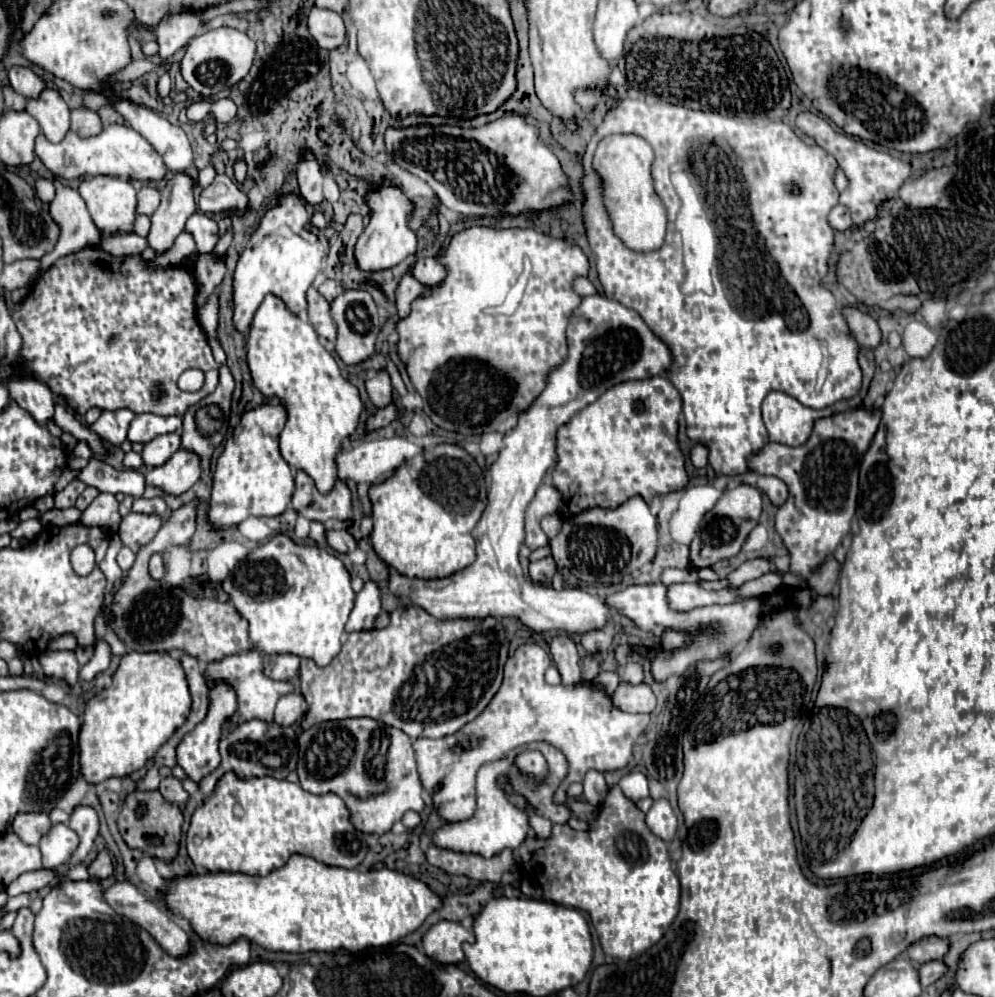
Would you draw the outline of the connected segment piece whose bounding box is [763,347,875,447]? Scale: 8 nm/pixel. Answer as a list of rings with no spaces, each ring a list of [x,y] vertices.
[[[861,347],[859,349],[859,365],[861,365],[861,371],[863,371],[863,385],[859,389],[859,395],[855,395],[853,399],[841,399],[837,401],[835,405],[827,407],[827,409],[821,409],[821,411],[815,411],[815,409],[809,409],[805,405],[801,405],[797,399],[793,399],[791,395],[787,393],[779,393],[779,391],[771,391],[765,401],[763,401],[763,421],[765,421],[765,427],[767,427],[769,441],[775,443],[781,443],[787,446],[796,447],[803,445],[809,435],[811,435],[811,429],[813,429],[813,423],[819,419],[819,417],[825,417],[825,415],[833,415],[837,411],[849,411],[849,409],[855,409],[863,403],[865,395],[867,395],[867,387],[869,387],[869,381],[873,377],[873,371],[875,371],[875,361],[867,359],[867,349]]]

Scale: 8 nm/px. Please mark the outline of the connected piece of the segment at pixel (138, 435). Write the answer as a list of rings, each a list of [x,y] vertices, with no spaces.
[[[141,413],[131,421],[129,441],[131,443],[149,443],[157,435],[173,433],[181,425],[181,417],[161,417],[153,413]]]

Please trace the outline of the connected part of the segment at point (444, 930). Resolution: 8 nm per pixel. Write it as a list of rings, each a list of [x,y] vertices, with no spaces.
[[[439,921],[425,933],[423,949],[425,949],[425,955],[429,955],[433,961],[455,965],[465,961],[461,945],[471,937],[473,933],[469,933],[461,923]]]

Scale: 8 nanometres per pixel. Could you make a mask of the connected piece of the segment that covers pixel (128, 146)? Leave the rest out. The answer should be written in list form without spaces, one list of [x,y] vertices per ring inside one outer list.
[[[109,125],[97,137],[89,139],[81,139],[69,131],[61,143],[49,143],[45,135],[39,135],[35,141],[35,153],[55,177],[63,179],[75,179],[83,175],[111,175],[137,181],[161,181],[167,173],[167,167],[153,145],[125,125]]]

